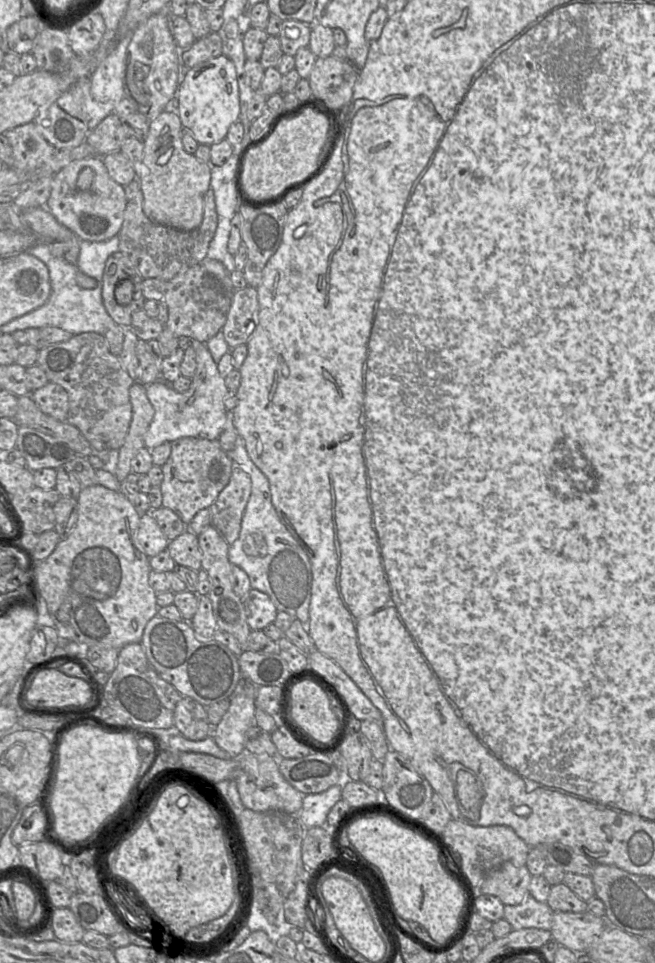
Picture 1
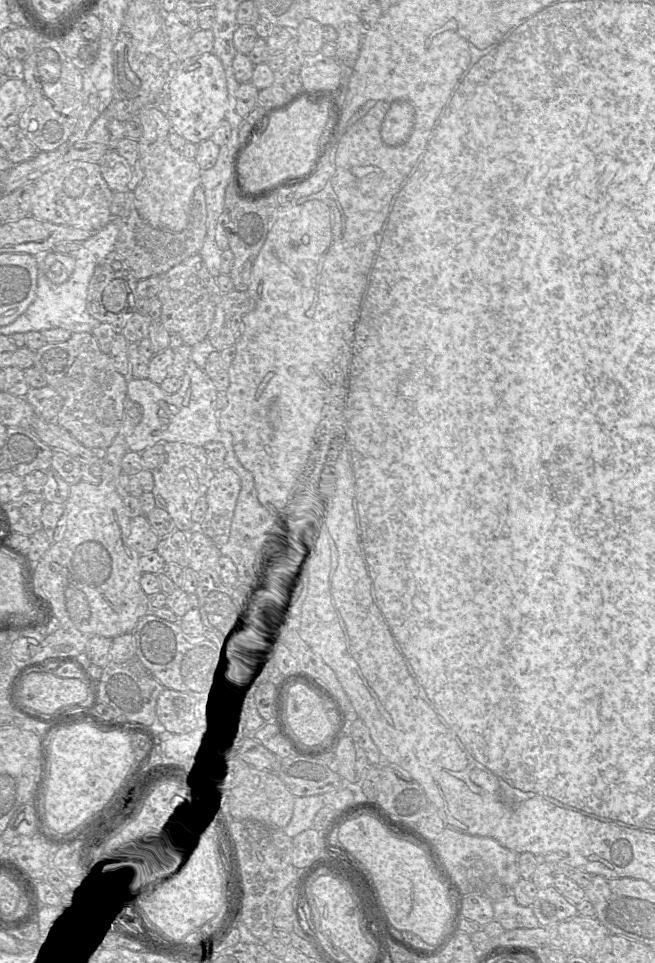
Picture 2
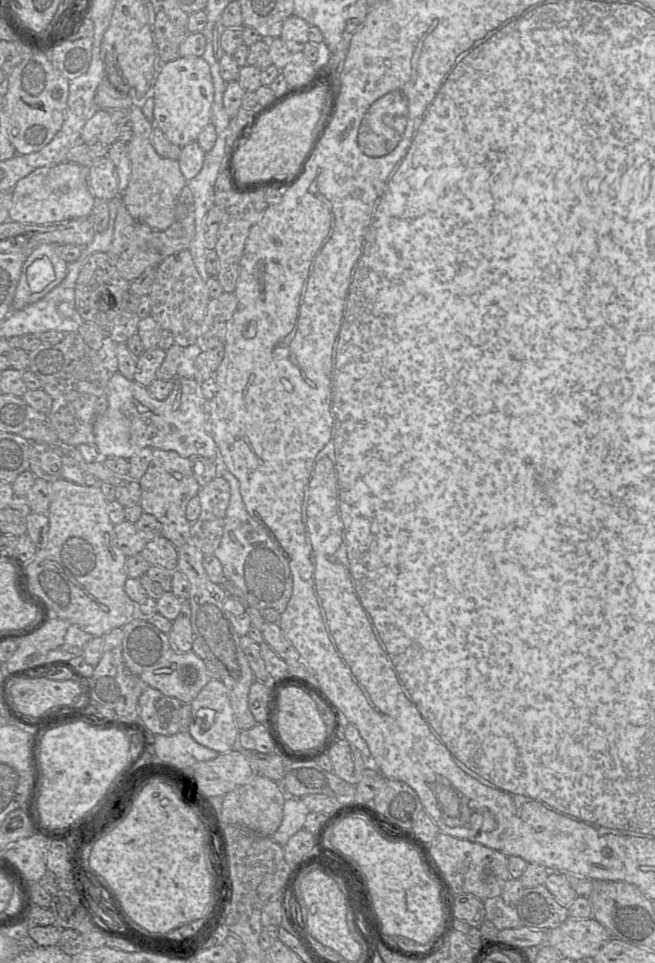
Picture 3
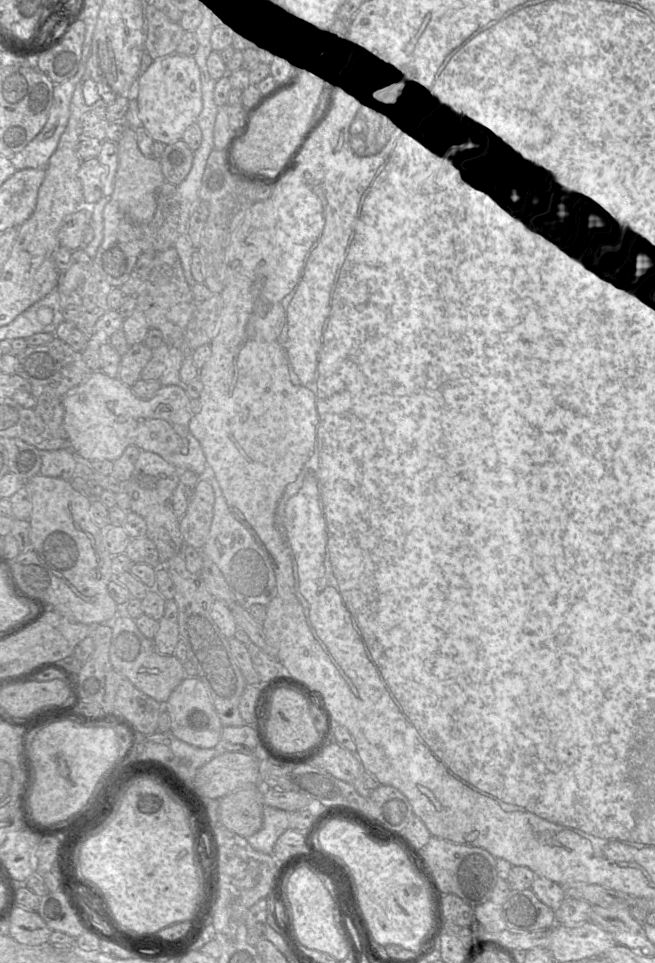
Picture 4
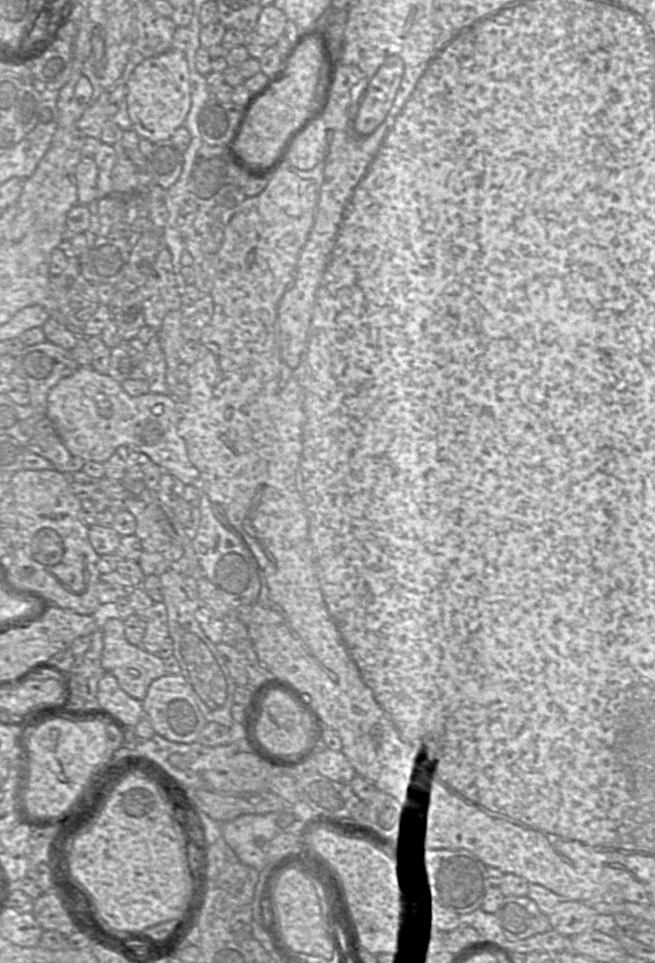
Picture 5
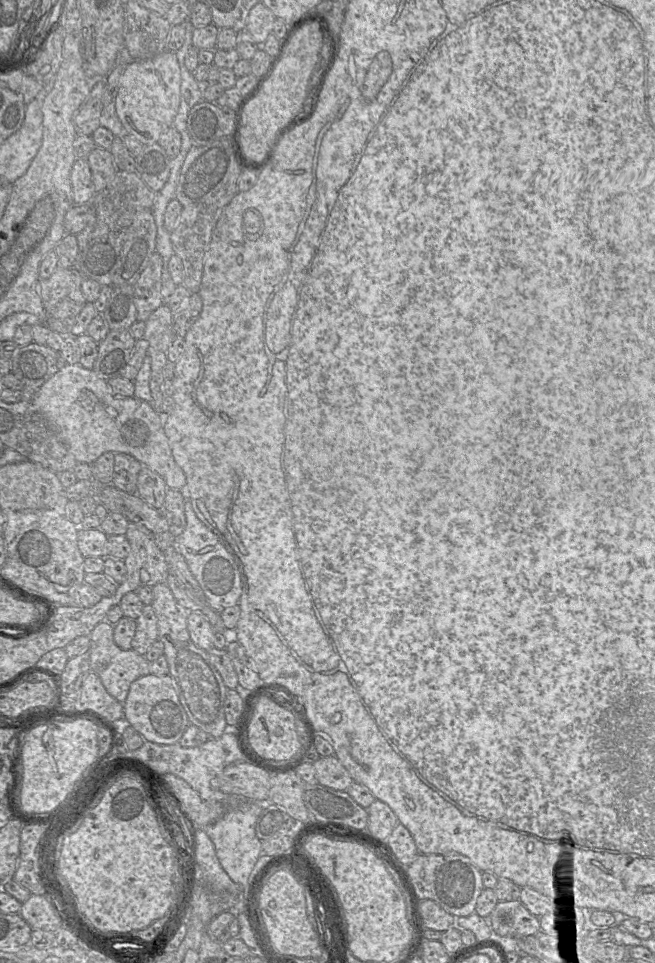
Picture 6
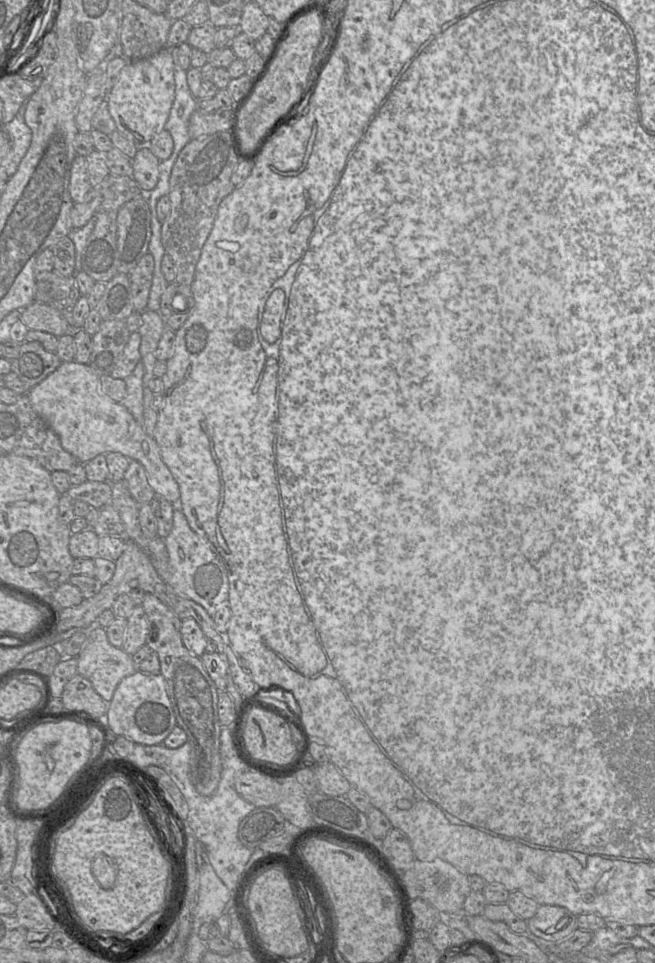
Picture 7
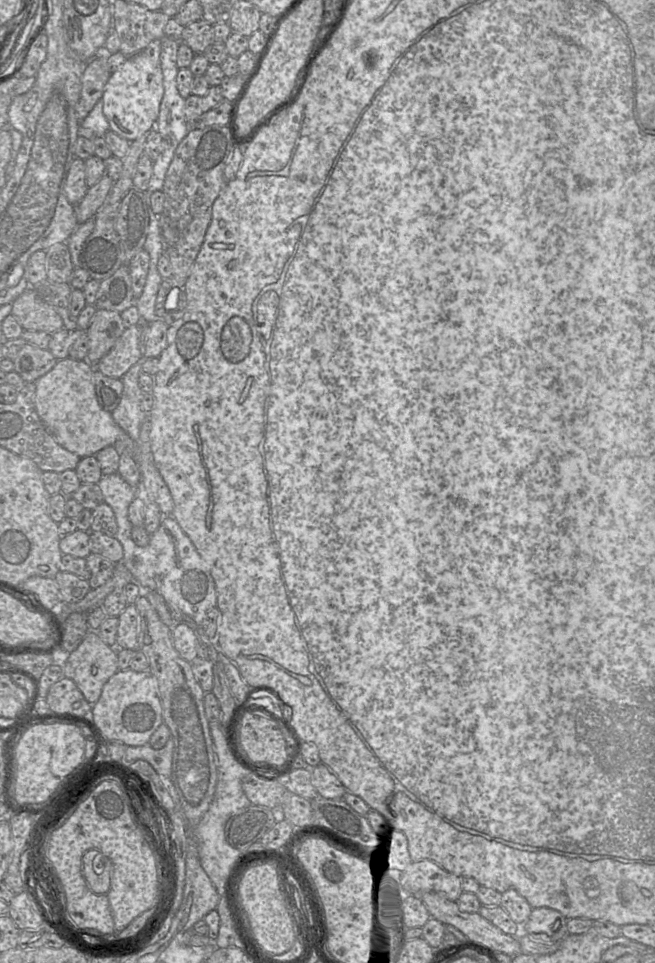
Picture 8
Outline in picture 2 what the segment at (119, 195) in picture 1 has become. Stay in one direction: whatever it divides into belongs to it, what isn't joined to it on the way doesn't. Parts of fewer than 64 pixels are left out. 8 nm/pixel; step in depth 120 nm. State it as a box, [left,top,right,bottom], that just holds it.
[30,161,114,233]

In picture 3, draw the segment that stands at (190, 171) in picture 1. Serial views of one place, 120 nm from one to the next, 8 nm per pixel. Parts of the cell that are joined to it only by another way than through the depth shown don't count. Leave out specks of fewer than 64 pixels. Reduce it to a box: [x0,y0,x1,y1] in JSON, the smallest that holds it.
[94,77,187,231]

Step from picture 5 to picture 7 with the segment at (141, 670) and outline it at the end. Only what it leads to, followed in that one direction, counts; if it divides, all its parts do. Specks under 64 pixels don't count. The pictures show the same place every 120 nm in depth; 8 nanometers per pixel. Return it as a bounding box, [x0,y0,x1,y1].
[77,626,137,703]

